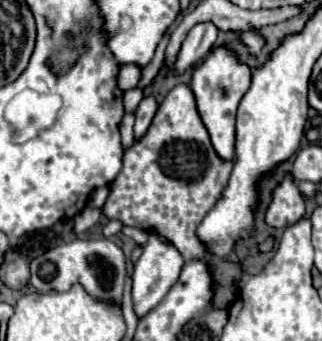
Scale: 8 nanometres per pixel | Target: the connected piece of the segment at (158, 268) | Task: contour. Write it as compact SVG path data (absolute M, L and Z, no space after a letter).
M149 234L149 242L143 248L139 260L135 262L133 268L133 310L137 314L137 318L147 316L153 308L157 308L161 304L161 300L167 296L167 292L175 286L175 282L179 280L179 274L185 266L185 260L181 258L181 254L175 250L175 246L171 246L171 242L167 242L165 238L159 238L155 234Z

